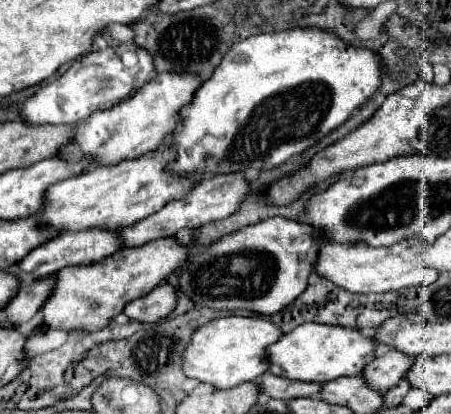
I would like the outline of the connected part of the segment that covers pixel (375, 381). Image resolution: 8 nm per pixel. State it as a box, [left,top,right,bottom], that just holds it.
[363,349,413,393]

